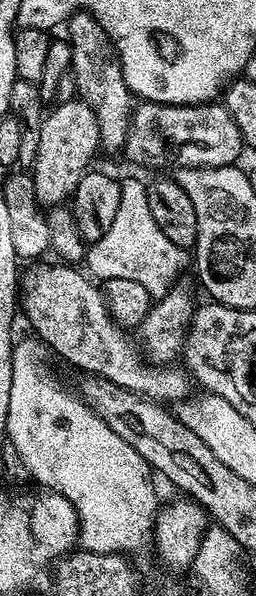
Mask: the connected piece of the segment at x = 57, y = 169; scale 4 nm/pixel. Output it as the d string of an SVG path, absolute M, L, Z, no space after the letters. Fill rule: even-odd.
M82 101L62 102L47 111L42 132L38 136L36 162L30 167L34 192L40 205L51 208L67 203L78 188L82 176L93 165L92 157L101 149L98 120ZM92 162L92 163L91 163Z

